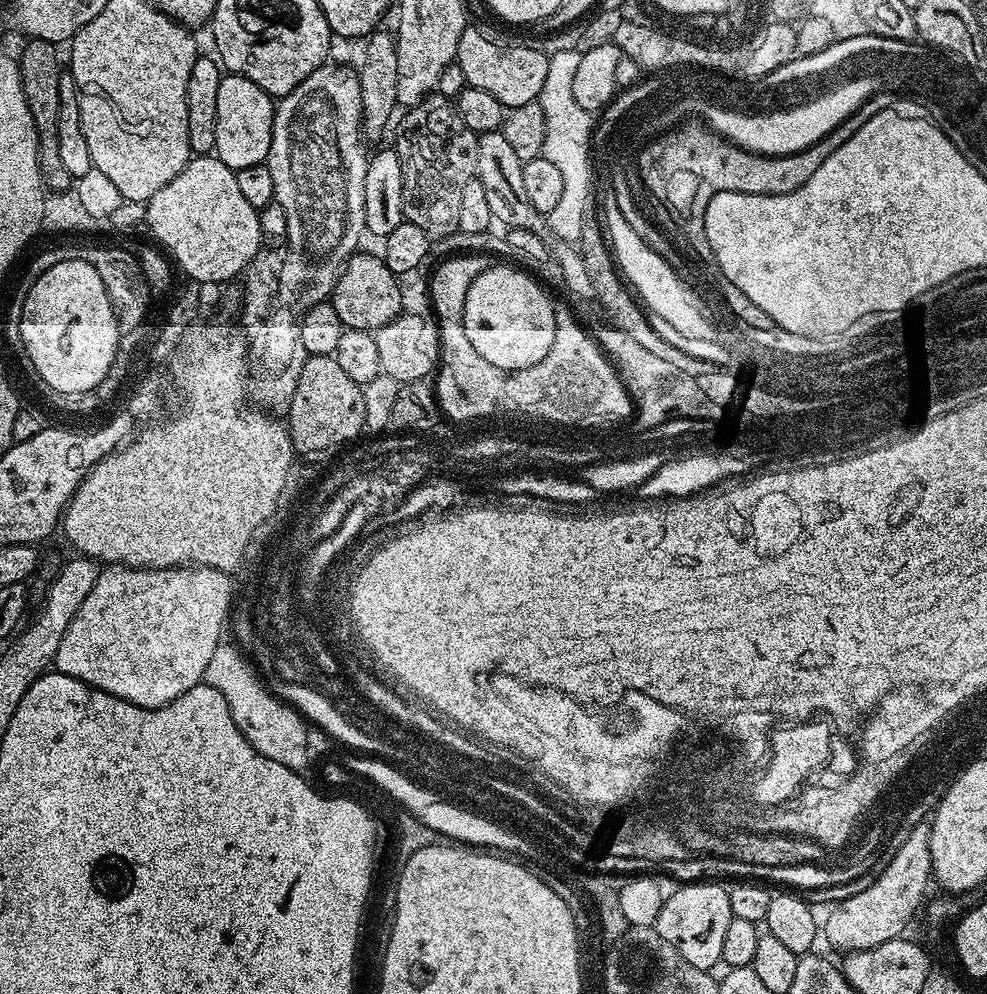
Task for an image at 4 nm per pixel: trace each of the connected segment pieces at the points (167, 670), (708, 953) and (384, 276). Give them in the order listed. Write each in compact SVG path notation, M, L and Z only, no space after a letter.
M125 565L107 567L101 571L99 578L95 580L90 594L86 596L86 600L79 607L78 614L74 616L70 626L67 627L66 634L63 635L62 642L59 643L58 650L56 651L53 665L57 671L63 672L68 677L80 680L89 687L101 689L103 692L111 694L111 696L120 697L132 705L140 705L143 708L160 708L203 681L204 672L206 666L209 665L210 657L214 654L218 644L221 643L223 637L221 636L222 630L226 628L226 623L231 613L230 604L234 602L235 596L236 587L234 581L217 568L199 565L150 569L129 568Z
M705 882L703 884L686 884L675 889L662 906L660 917L660 932L686 962L695 968L705 970L715 969L715 964L721 963L722 942L732 921L728 888L720 882Z
M364 250L353 254L347 264L341 267L336 289L330 297L345 328L361 328L364 332L375 333L376 329L386 326L386 322L401 315L397 279L397 273L391 272L379 255L367 256Z

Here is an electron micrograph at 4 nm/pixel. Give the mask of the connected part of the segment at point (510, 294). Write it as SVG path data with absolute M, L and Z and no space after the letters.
M497 266L474 278L466 294L464 318L470 343L478 348L492 344L486 348L487 355L504 366L542 362L554 345L558 321L553 301L548 301L547 294L526 273Z

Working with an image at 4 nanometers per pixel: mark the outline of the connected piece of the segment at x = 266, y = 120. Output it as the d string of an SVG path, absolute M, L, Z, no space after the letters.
M224 74L218 86L218 126L215 155L230 169L263 164L272 141L272 123L276 117L273 97L245 76Z

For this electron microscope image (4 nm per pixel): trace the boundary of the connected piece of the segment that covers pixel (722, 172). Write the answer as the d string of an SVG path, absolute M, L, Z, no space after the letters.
M877 92L870 97L857 112L852 112L834 130L830 130L818 142L806 146L797 152L787 152L785 156L765 156L759 152L749 152L748 149L725 140L718 132L708 135L708 197L714 198L719 192L759 192L770 196L781 196L798 190L798 186L806 186L806 182L845 142L850 142L874 114L882 114L888 109L888 92Z

